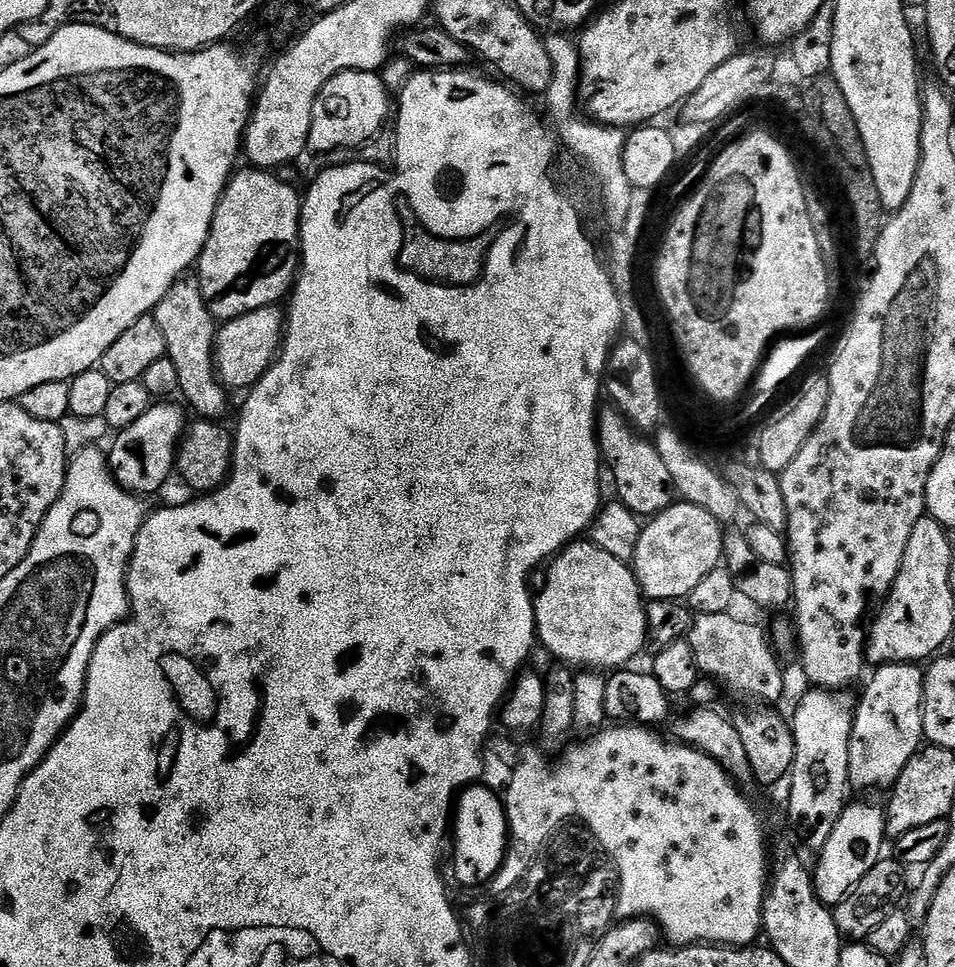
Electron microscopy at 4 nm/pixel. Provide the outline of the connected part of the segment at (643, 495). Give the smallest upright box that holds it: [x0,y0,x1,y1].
[596,407,674,518]

